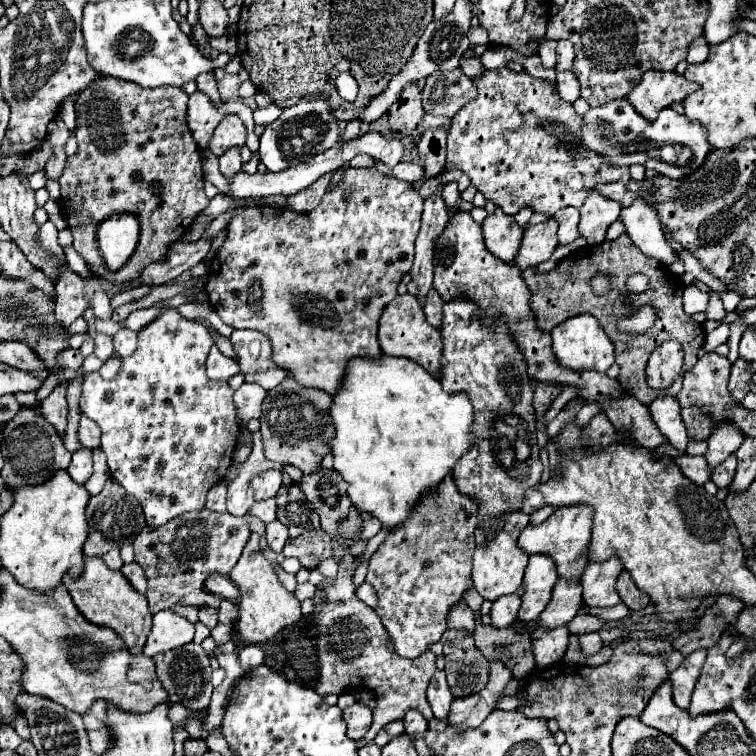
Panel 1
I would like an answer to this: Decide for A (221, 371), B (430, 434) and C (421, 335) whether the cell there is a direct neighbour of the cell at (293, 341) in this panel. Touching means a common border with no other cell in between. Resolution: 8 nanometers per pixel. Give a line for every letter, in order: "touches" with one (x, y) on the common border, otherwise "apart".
A: apart
B: touches (347, 367)
C: touches (378, 324)

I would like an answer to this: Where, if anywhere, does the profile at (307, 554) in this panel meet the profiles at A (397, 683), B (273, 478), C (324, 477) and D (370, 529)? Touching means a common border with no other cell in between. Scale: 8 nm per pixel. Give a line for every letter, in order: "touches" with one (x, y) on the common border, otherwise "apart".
A: touches (332, 546)
B: apart
C: touches (326, 532)
D: apart

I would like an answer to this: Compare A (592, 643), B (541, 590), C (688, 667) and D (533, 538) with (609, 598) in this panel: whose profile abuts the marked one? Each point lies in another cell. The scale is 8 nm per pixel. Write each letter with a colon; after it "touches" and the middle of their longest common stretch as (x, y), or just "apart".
A: apart
B: apart
C: apart
D: touches (583, 569)

